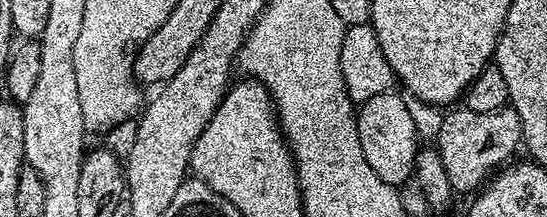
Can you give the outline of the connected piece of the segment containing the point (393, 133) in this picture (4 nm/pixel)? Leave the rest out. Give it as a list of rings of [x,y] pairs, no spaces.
[[[394,91],[381,93],[375,95],[373,99],[361,102],[357,106],[356,116],[360,147],[364,147],[364,159],[368,159],[368,167],[372,167],[372,171],[376,171],[376,175],[380,175],[384,183],[402,187],[413,178],[414,160],[420,142],[418,142],[418,125],[414,122],[409,107],[406,106],[407,98],[397,97],[396,94]]]

